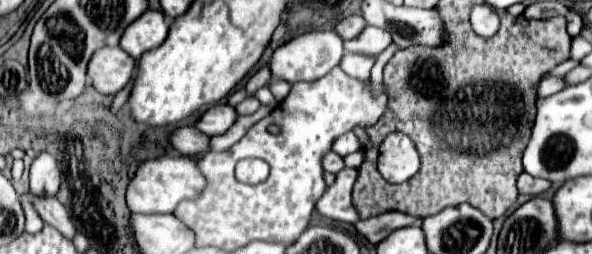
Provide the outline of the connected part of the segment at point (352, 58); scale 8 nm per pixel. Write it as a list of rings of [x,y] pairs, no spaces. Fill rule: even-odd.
[[[347,53],[339,67],[347,73],[347,75],[353,75],[353,77],[359,77],[359,79],[367,79],[369,77],[369,71],[373,67],[373,63],[377,61],[379,55],[361,55],[361,53]]]

